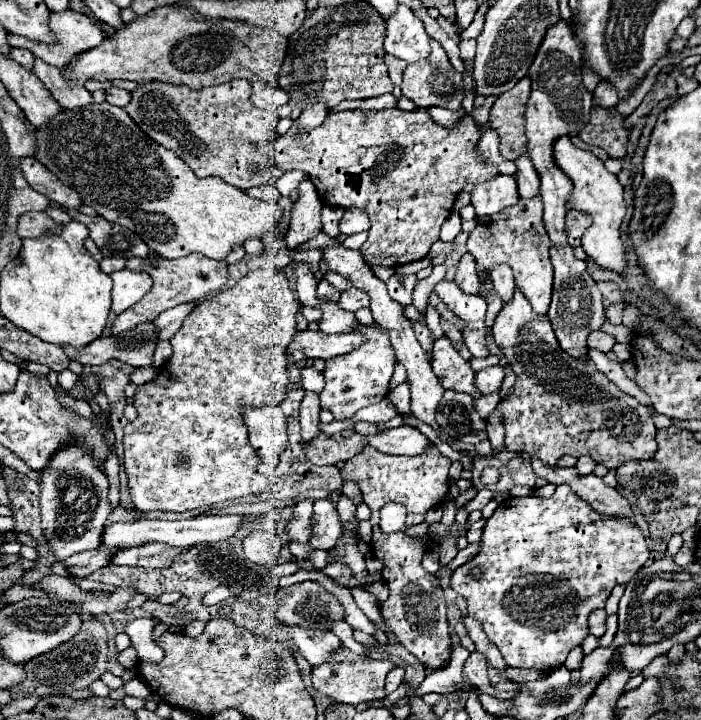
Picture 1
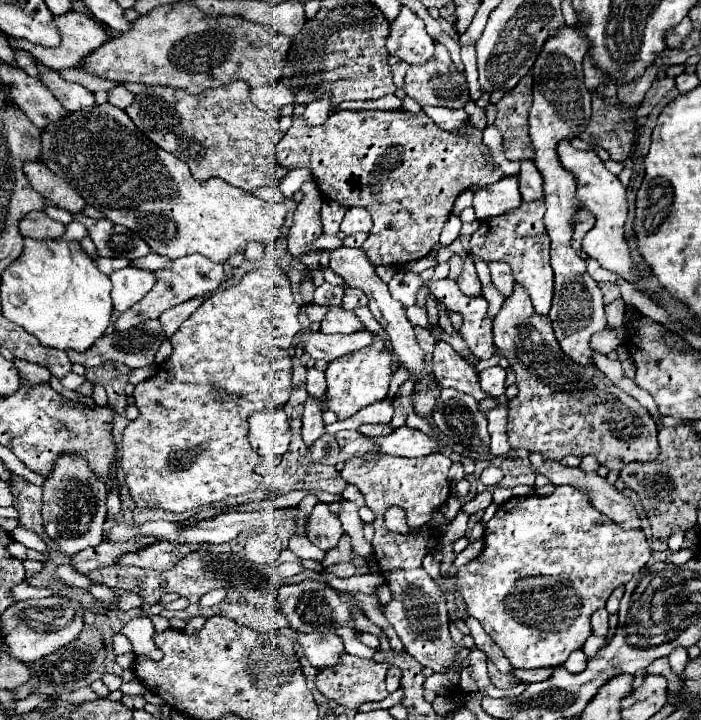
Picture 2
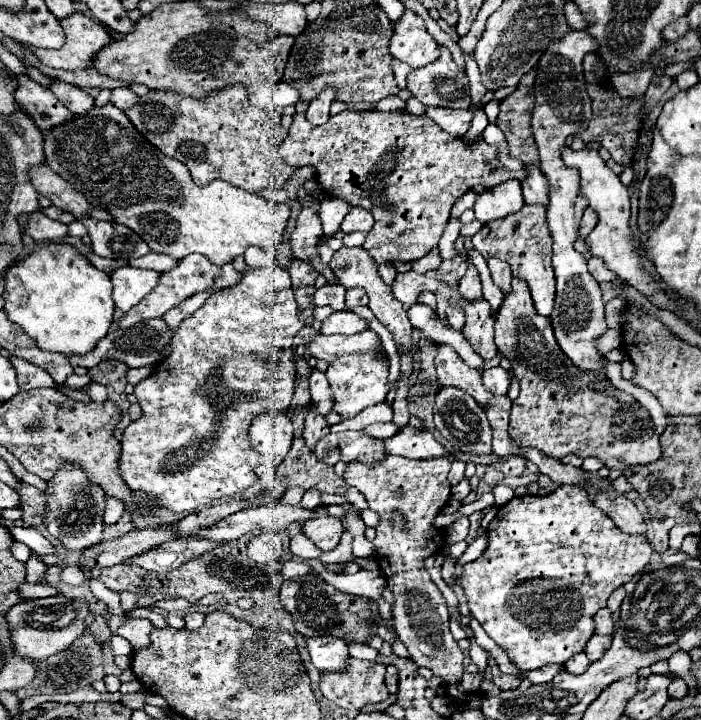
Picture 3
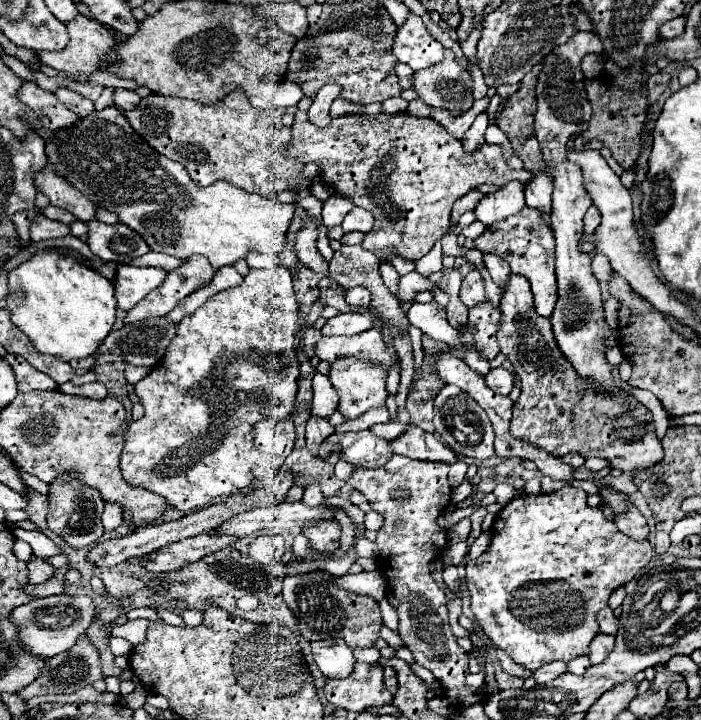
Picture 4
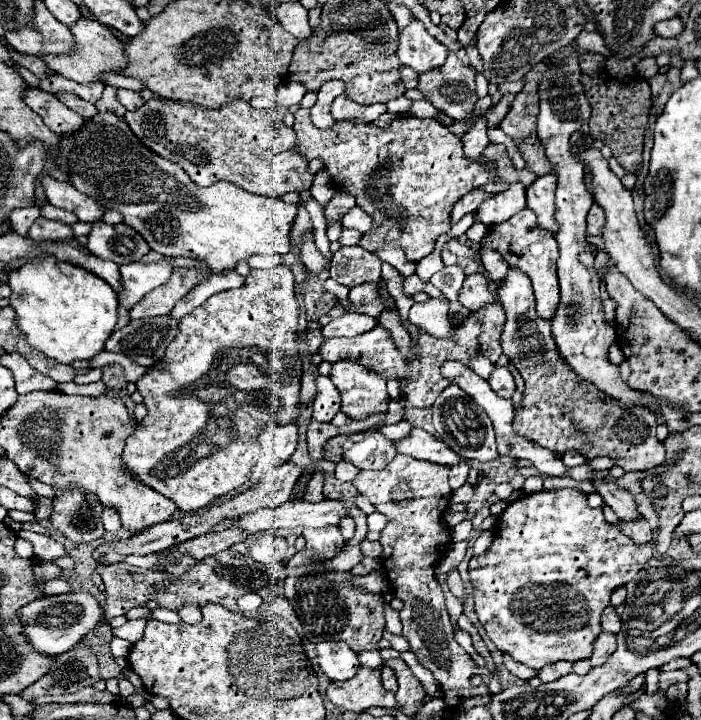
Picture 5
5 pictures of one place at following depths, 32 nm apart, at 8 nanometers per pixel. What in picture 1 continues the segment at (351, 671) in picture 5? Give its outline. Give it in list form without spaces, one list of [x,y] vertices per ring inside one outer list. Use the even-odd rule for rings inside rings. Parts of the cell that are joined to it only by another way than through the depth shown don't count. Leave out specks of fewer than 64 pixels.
[[[284,624],[280,628],[288,640],[292,642],[292,646],[296,646],[300,650],[300,654],[312,664],[324,664],[324,662],[332,662],[332,654],[342,646],[340,638],[332,632],[320,632],[320,630],[306,630],[300,626],[288,626]]]

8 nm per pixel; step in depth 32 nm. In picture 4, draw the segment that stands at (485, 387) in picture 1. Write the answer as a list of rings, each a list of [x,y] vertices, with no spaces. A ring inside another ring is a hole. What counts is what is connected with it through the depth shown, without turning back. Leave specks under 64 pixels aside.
[[[492,368],[490,374],[486,376],[486,384],[488,384],[496,394],[510,396],[512,386],[514,386],[514,376],[512,376],[508,370],[504,370],[504,368]]]

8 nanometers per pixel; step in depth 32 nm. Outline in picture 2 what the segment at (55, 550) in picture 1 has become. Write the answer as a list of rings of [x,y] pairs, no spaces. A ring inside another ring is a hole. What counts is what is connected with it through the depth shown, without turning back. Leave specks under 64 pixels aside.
[[[72,456],[60,458],[60,464],[56,464],[56,472],[48,476],[48,480],[44,482],[42,518],[44,518],[44,524],[50,524],[48,526],[50,538],[58,544],[58,548],[64,554],[76,554],[84,548],[94,548],[104,540],[102,532],[106,522],[106,488],[104,484],[100,484],[100,480],[96,480],[96,476],[88,472],[88,464],[80,464],[80,460],[72,460]]]

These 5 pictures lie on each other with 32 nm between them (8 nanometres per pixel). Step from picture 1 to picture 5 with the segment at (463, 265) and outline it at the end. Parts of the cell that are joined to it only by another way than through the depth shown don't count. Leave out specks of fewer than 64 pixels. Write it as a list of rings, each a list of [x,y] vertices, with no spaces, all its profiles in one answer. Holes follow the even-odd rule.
[[[484,274],[466,276],[458,300],[460,300],[460,304],[462,304],[464,308],[468,308],[470,312],[480,310],[480,308],[484,308],[484,306],[496,302],[494,296],[492,296],[490,290],[488,290],[488,278],[486,278]]]

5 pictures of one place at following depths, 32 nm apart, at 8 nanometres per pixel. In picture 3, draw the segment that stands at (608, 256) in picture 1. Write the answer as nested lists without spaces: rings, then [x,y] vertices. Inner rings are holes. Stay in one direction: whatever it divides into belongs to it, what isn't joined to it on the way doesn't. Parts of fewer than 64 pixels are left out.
[[[566,146],[564,148],[564,162],[568,166],[574,166],[580,170],[582,192],[590,200],[590,208],[594,208],[600,216],[598,226],[586,238],[586,244],[590,246],[590,254],[604,258],[612,272],[616,272],[624,282],[634,286],[640,294],[644,294],[656,308],[670,310],[670,312],[678,314],[680,312],[678,304],[674,300],[670,300],[666,290],[656,284],[656,280],[652,278],[650,272],[644,270],[644,262],[642,262],[640,254],[636,254],[638,246],[636,246],[636,242],[632,238],[632,230],[630,230],[630,196],[628,196],[628,190],[624,188],[624,184],[620,182],[620,178],[606,166],[606,162],[600,158],[598,150],[592,150],[592,148],[576,152]]]

